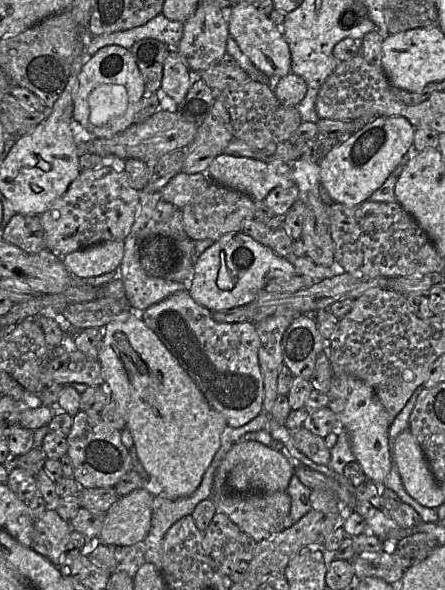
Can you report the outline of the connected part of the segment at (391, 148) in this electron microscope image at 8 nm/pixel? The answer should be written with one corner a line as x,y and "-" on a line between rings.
374,117
322,159
319,163
321,185
335,203
353,207
367,201
401,162
414,142
414,131
404,117

